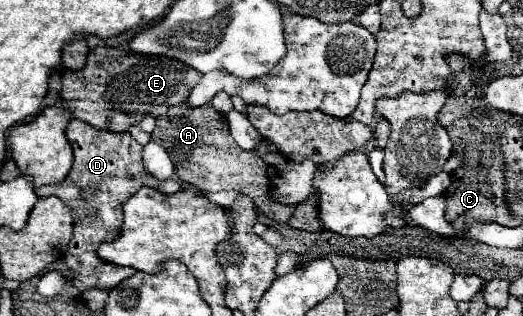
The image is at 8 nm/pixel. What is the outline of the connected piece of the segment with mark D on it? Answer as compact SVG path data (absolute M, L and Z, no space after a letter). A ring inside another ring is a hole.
M71 119L65 129L67 141L73 147L73 167L67 177L57 185L37 187L37 197L55 195L63 199L75 215L75 231L69 241L65 261L69 267L69 281L83 293L89 289L113 289L123 279L131 277L135 269L115 267L97 257L97 245L103 241L113 241L119 235L119 227L123 221L121 203L129 199L129 195L137 193L145 185L156 188L166 195L171 195L181 189L180 183L171 178L166 181L153 179L141 161L143 145L139 145L129 133L113 133L107 129L97 129L85 121Z

